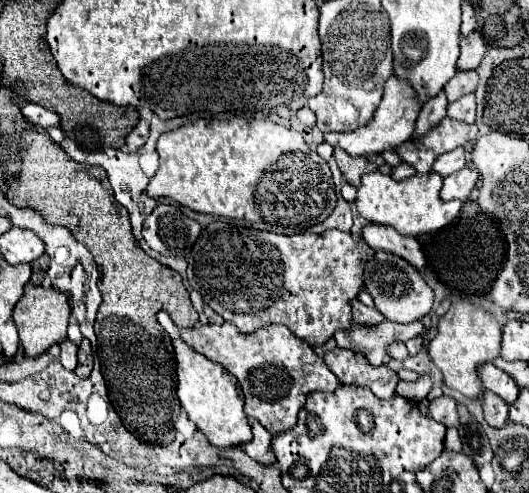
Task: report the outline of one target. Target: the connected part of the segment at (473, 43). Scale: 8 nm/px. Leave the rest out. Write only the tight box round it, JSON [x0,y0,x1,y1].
[457,32,487,70]

